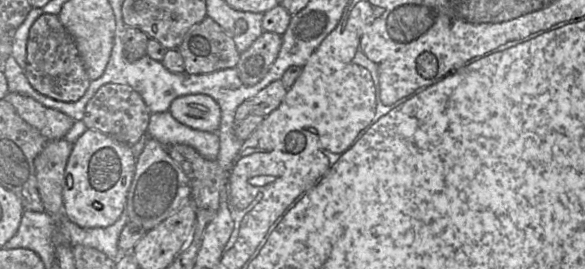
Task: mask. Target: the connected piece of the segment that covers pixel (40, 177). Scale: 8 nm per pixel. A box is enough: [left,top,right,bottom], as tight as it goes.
[35,139,73,218]

